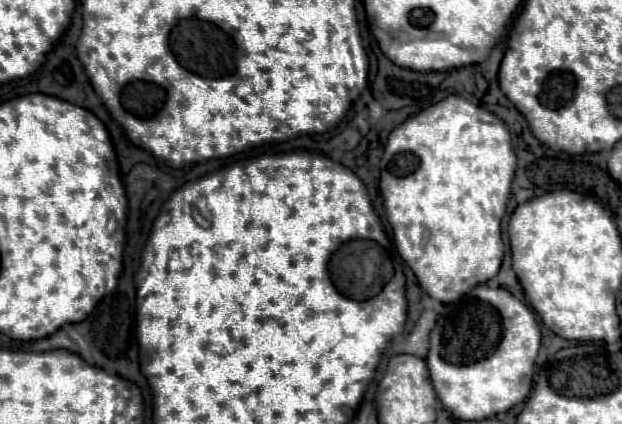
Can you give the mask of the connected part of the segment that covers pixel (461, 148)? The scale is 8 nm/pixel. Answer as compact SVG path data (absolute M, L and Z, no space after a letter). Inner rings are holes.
M450 95L432 107L420 110L390 133L380 169L380 193L384 197L386 217L394 229L398 253L412 267L420 287L432 299L442 303L454 301L472 287L498 275L504 257L500 221L510 199L516 171L510 131L500 117L458 95Z

